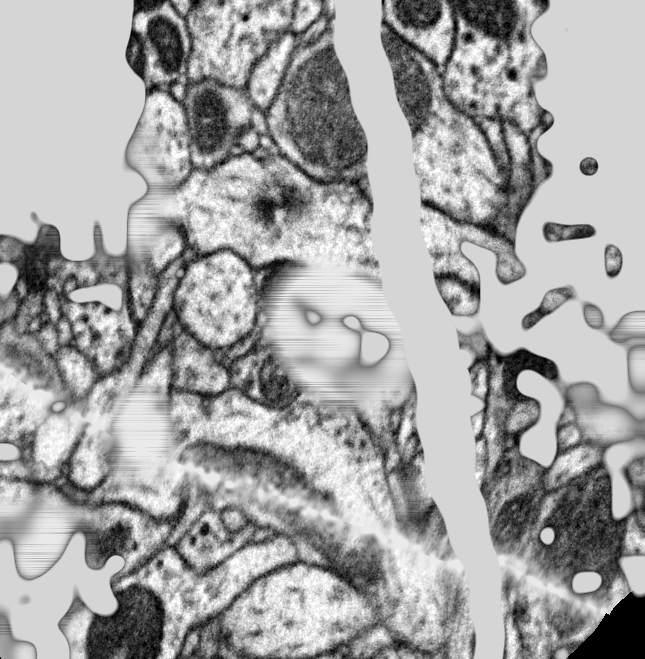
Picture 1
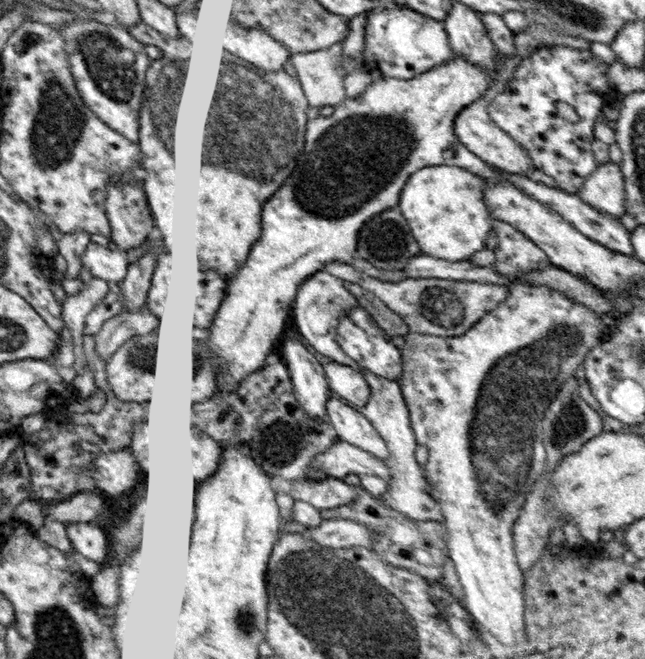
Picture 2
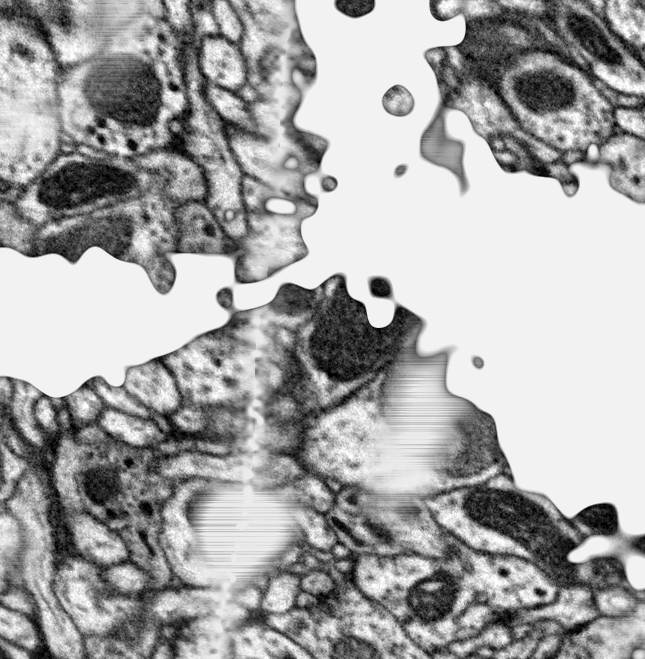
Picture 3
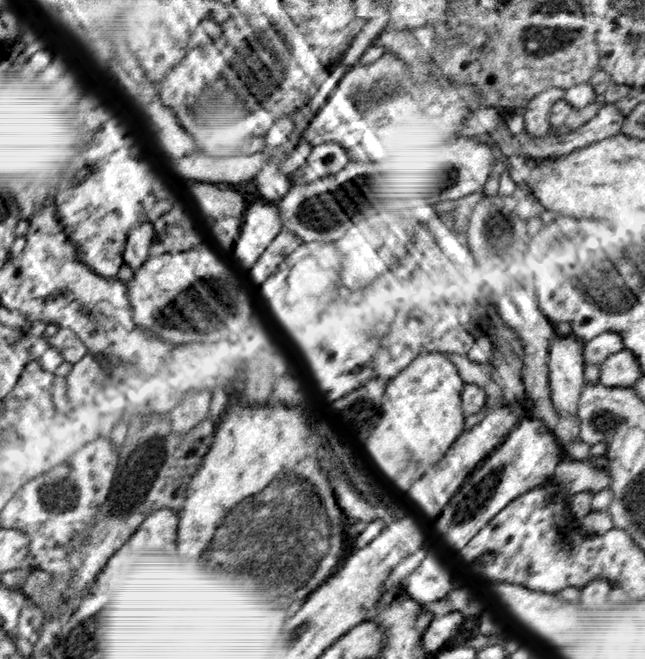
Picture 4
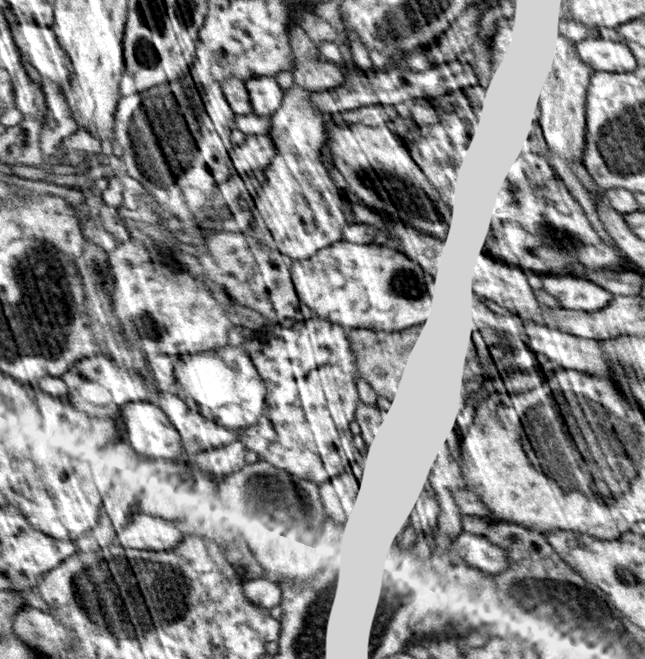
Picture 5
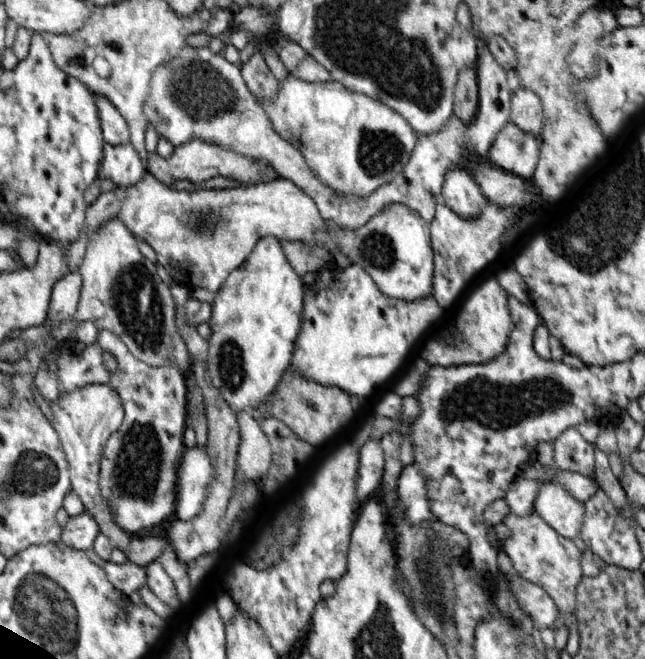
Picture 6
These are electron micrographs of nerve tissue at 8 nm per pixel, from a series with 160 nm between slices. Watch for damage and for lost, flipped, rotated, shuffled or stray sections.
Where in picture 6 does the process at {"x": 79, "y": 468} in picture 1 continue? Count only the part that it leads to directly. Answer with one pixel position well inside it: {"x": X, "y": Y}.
{"x": 121, "y": 166}

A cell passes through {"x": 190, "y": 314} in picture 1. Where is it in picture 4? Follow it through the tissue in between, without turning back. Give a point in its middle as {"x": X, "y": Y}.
{"x": 421, "y": 419}

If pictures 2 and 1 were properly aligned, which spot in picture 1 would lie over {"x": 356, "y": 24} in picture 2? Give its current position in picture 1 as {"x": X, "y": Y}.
{"x": 176, "y": 98}

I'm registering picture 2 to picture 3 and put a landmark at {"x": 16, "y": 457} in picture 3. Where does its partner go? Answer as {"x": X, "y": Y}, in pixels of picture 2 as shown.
{"x": 311, "y": 534}

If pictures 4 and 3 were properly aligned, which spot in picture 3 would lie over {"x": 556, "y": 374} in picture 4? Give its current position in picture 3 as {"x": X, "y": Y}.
{"x": 226, "y": 133}

